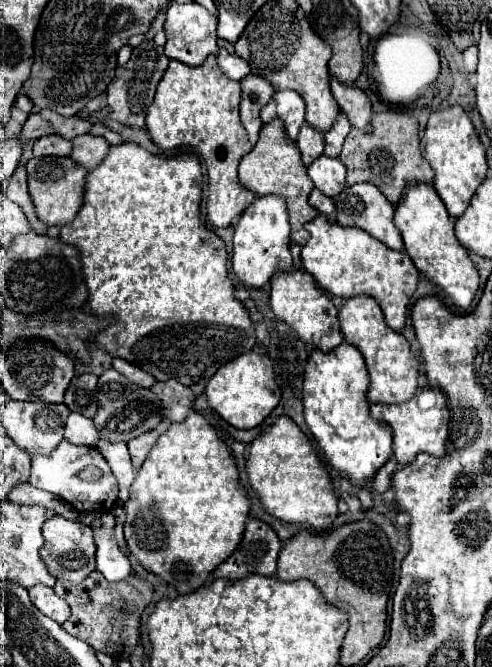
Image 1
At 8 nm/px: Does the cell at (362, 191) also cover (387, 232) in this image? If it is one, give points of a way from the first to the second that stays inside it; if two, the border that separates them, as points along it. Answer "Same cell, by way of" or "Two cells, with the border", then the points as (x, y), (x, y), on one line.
Same cell, by way of (377, 204), (376, 222), (390, 227)

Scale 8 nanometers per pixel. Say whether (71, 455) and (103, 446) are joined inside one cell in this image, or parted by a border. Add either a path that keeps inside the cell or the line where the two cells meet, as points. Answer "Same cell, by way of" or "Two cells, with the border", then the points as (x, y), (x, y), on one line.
Two cells, with the border (96, 447), (105, 457), (113, 474), (116, 476), (119, 487), (116, 505)

